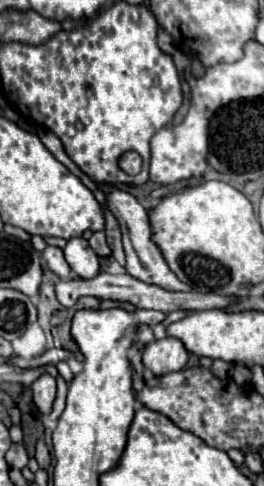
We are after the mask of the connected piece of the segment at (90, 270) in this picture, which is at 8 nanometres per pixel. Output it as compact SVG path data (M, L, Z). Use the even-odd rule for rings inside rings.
M84 237L70 239L64 247L64 257L66 257L68 265L72 267L72 271L76 275L80 275L82 279L90 279L100 273L98 255L92 251L92 247L88 245L88 241Z

